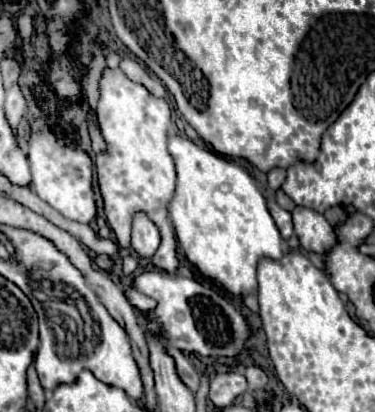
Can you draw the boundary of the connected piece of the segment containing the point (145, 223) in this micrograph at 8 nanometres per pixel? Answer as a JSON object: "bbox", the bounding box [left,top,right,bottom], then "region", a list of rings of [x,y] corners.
{"bbox":[132,214,160,258],"region":[[[136,214],[132,222],[132,248],[142,258],[152,258],[160,246],[160,232],[146,214]]]}

